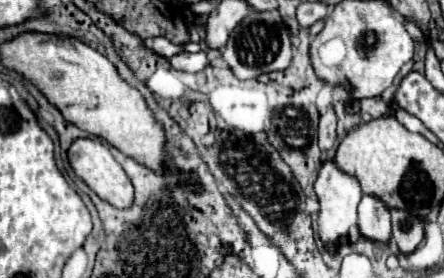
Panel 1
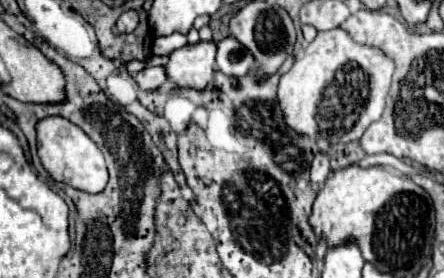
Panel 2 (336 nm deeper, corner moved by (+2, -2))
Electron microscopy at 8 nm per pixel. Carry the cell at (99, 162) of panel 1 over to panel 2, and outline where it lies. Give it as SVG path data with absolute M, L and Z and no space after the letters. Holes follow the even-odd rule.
M48 117L38 123L38 157L44 169L60 183L86 193L100 193L108 183L108 171L102 151L96 143L74 123L62 117Z

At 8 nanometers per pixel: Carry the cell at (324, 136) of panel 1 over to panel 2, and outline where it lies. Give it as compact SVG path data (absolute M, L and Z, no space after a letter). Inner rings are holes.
M316 153L314 161L312 161L312 175L310 175L312 183L322 185L328 179L328 175L330 175L330 159L328 159L328 155L326 153Z

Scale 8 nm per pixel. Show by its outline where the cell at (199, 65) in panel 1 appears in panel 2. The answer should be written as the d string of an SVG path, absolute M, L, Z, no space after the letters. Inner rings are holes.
M156 65L156 67L146 67L140 73L136 73L136 83L140 89L158 89L162 83L166 83L166 67Z

